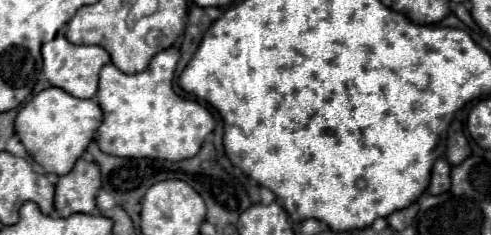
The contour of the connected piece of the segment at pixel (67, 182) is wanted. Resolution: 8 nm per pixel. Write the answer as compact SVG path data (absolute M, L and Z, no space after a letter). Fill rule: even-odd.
M76 161L74 169L56 183L54 205L58 215L92 213L96 209L96 193L100 187L100 167L94 161Z

